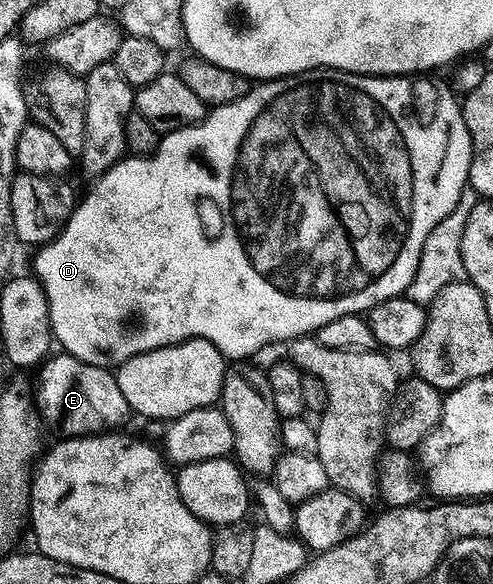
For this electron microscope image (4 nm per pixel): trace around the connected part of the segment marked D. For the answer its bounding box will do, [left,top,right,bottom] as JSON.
[31,69,473,368]

